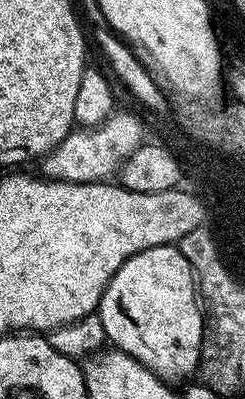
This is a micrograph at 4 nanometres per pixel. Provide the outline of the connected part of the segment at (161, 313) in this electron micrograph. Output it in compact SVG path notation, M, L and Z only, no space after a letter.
M175 245L149 247L125 259L125 263L121 263L121 267L105 287L103 298L99 300L97 316L101 319L101 327L105 327L107 341L114 348L125 351L133 359L137 359L146 369L156 373L162 381L186 382L186 377L198 370L205 314L201 308L201 298L197 292L189 259L185 259L185 255L181 255L181 251Z

